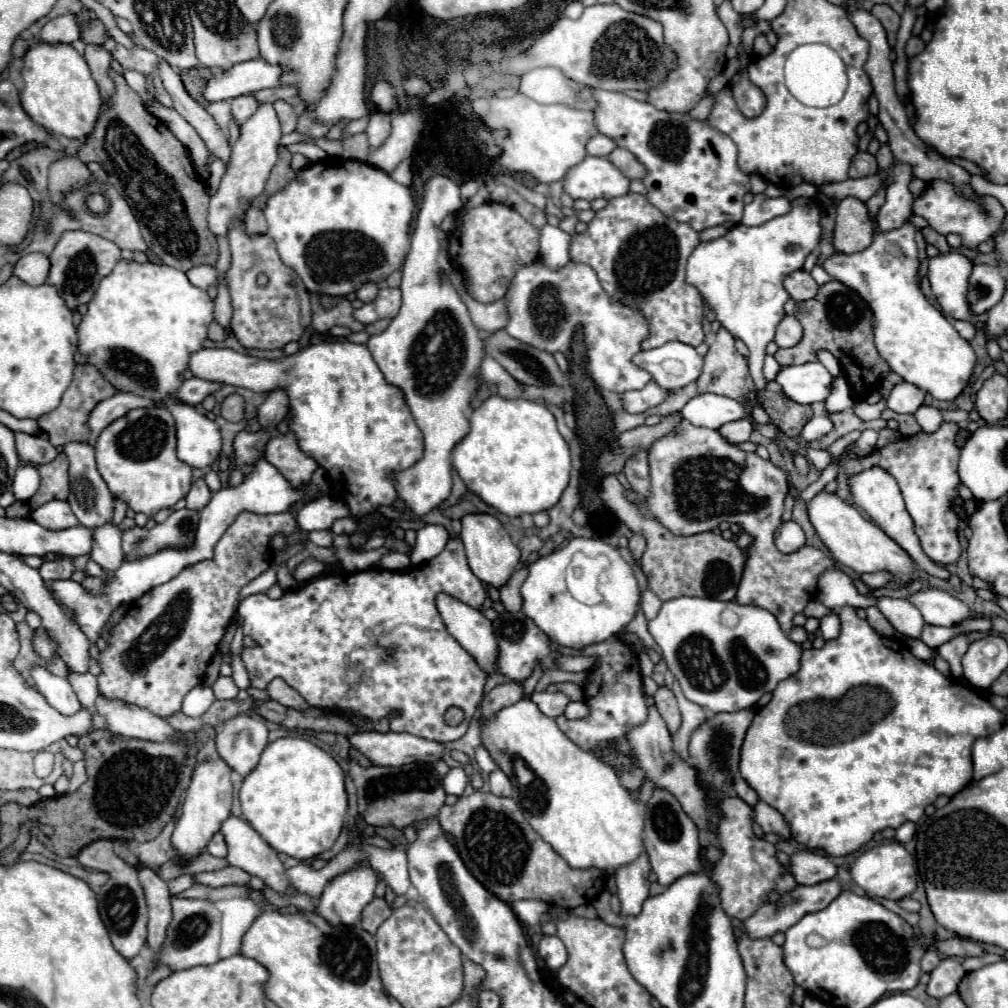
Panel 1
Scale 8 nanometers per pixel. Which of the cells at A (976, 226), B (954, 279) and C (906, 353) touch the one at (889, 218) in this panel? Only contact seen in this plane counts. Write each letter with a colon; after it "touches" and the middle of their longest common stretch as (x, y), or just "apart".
A: touches (911, 205)
B: apart
C: touches (893, 228)

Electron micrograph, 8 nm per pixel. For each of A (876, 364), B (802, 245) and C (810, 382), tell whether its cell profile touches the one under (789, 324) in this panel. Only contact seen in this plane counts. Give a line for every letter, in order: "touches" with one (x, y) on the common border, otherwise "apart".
A: touches (801, 337)
B: touches (776, 326)
C: apart

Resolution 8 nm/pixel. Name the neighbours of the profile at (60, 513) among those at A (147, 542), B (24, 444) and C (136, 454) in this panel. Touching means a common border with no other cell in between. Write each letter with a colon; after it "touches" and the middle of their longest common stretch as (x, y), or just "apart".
A: apart
B: apart
C: apart

